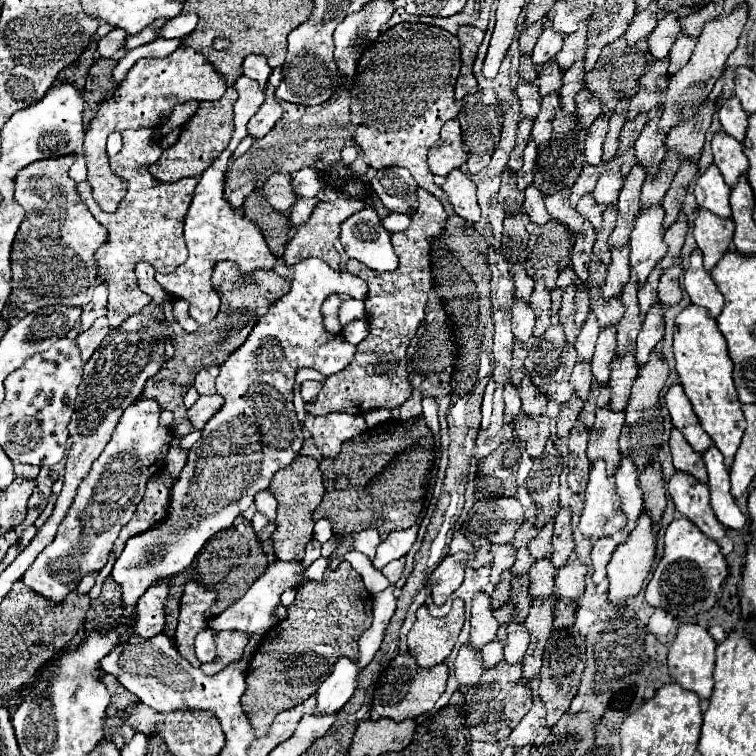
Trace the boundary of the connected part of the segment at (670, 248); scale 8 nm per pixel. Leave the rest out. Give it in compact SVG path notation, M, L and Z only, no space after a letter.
M683 220L675 222L675 224L665 232L663 240L665 240L665 244L667 244L667 254L665 254L663 260L659 262L659 266L661 266L663 270L667 270L667 268L671 268L673 264L677 264L681 246L683 246L683 242L685 242L685 232L687 232L687 222L683 222Z

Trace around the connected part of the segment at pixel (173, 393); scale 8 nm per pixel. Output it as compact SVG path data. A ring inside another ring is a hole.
M219 262L213 270L213 288L221 294L221 308L219 314L211 320L211 324L199 326L195 332L183 332L181 328L175 328L175 334L171 336L175 354L169 358L159 372L147 380L141 398L153 398L157 400L161 410L173 412L174 420L171 424L171 431L177 436L185 436L195 430L187 417L187 408L183 403L185 392L193 386L193 380L201 368L207 368L211 364L223 364L233 350L237 350L245 338L249 336L253 324L257 322L259 316L263 316L273 304L275 298L283 296L290 286L283 278L279 278L273 272L267 270L257 270L253 274L253 284L245 282L237 274L237 266L231 262Z

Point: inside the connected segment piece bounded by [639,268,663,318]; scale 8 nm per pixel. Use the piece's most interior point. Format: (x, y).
(648, 294)

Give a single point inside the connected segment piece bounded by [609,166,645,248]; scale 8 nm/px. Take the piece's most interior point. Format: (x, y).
(628, 207)

